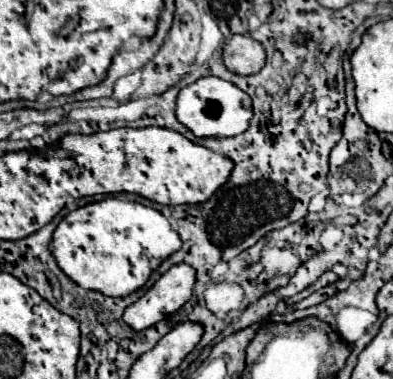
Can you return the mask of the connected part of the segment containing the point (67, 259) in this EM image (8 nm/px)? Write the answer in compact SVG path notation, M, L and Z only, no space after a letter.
M105 198L69 212L53 234L53 248L59 268L79 286L105 296L129 296L149 280L151 260L161 264L181 248L181 238L161 212L139 202Z

